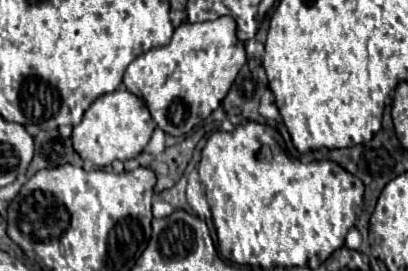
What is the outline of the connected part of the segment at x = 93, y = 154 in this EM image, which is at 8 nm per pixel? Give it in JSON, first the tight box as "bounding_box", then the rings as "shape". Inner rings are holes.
{"bounding_box":[72,89,156,167],"shape":[[[116,89],[114,93],[106,93],[98,97],[86,111],[78,125],[72,131],[72,143],[76,153],[84,161],[92,161],[98,167],[106,167],[112,161],[126,161],[142,153],[146,143],[150,141],[152,131],[156,129],[154,119],[150,117],[148,107],[126,89]]]}

